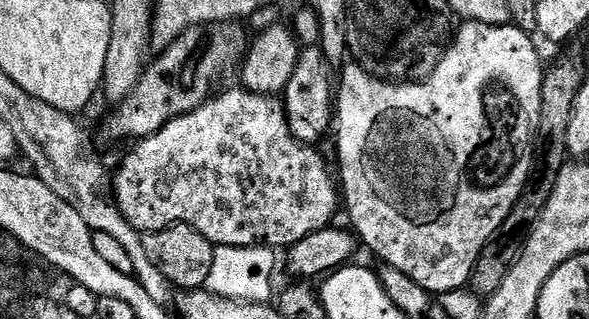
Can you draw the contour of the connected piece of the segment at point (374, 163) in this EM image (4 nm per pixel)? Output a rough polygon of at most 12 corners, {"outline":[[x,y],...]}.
{"outline":[[461,23],[420,82],[343,65],[353,233],[469,283],[534,167],[544,65]]}

